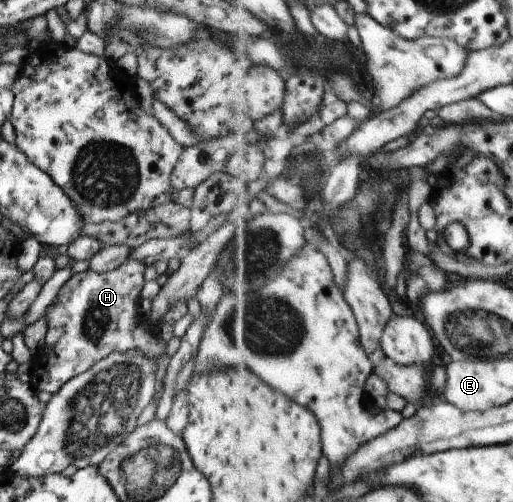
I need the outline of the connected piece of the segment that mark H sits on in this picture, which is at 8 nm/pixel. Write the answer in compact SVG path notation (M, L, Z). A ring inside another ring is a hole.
M127 259L119 267L108 273L76 273L60 287L58 294L48 305L44 317L46 317L46 334L44 337L44 348L36 352L30 363L30 381L28 385L34 392L44 391L54 394L60 387L76 375L85 373L94 363L101 361L112 353L128 353L136 351L142 357L150 359L156 368L158 360L165 355L166 343L159 334L146 332L148 325L146 317L136 312L136 304L143 287L143 271L145 265L138 261Z

